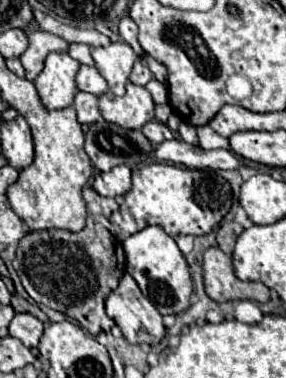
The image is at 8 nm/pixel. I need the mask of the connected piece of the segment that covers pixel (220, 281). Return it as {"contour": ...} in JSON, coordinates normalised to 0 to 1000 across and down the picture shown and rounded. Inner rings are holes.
{"contour":[[[727,656],[713,667],[713,757],[720,778],[755,799],[797,794],[888,794],[937,799],[944,767],[916,746],[839,746],[811,709],[811,683],[769,656]]]}

